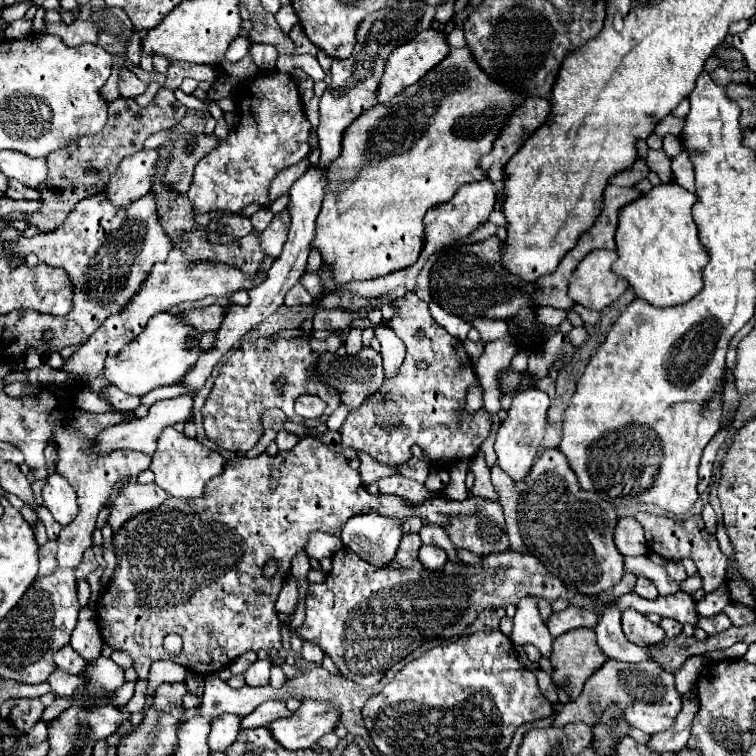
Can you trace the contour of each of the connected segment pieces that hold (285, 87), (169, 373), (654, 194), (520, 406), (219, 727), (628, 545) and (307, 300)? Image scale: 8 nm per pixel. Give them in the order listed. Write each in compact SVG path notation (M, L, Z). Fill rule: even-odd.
M280 70L260 72L260 76L238 86L234 102L240 124L196 164L188 190L194 212L242 212L252 202L266 202L276 172L298 164L308 156L308 134L312 126L304 114L298 84L292 74Z
M170 312L156 314L140 336L136 336L130 344L126 344L116 358L106 360L106 366L104 366L106 380L112 386L120 388L122 392L134 394L134 396L144 396L158 386L178 384L184 378L184 374L192 368L192 364L198 360L198 354L204 352L208 344L212 344L212 336L214 336L214 332L210 332L208 336L204 336L204 340L200 340L200 344L196 344L196 348L186 350L184 348L186 334L188 330L184 328L184 324L180 324L178 314L170 314Z
M678 184L654 186L652 192L620 210L616 230L618 260L612 272L628 282L638 298L654 306L678 306L702 290L702 270L708 264L708 252L698 238L698 226L692 218L696 194Z
M526 388L518 396L514 396L510 408L506 410L508 416L500 424L498 434L496 434L496 454L498 454L498 466L514 480L522 482L526 474L530 472L530 466L536 460L536 448L544 438L546 430L546 410L550 406L548 394L536 390L536 388Z
M224 714L218 716L212 722L212 732L210 732L210 750L226 750L238 736L240 732L240 722L242 718L236 714Z
M620 518L620 524L616 526L614 540L616 540L616 548L624 556L648 554L644 530L636 518Z
M299 282L288 291L284 299L284 304L287 306L296 306L300 304L309 305L313 301L313 298Z

